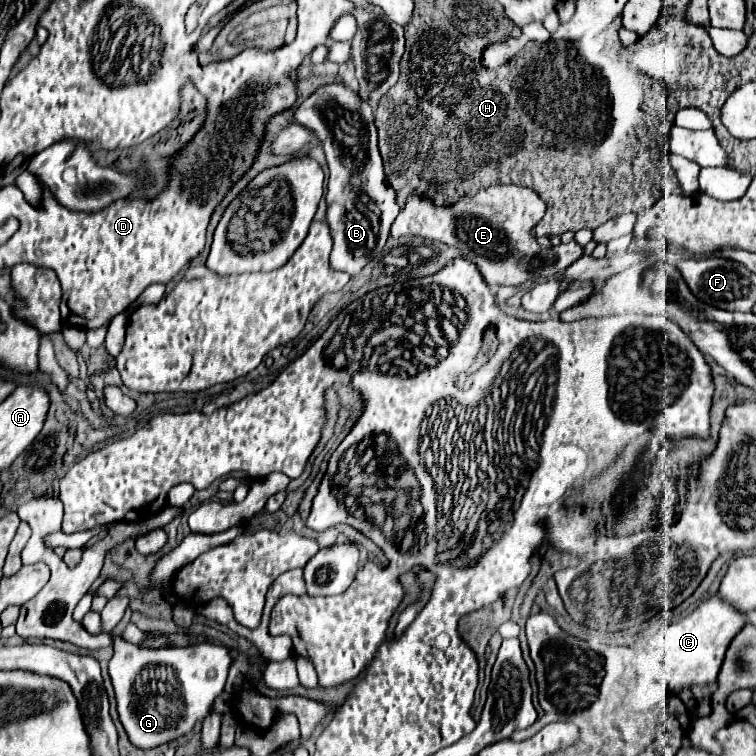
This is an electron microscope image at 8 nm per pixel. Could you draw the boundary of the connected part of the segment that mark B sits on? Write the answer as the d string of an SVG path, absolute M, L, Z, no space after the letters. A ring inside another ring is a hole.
M329 84L321 86L315 90L295 112L295 122L307 126L317 134L317 138L323 142L325 154L327 154L327 164L329 164L329 188L327 188L327 222L331 226L333 234L333 252L331 252L331 266L335 270L343 270L351 276L357 276L373 258L383 254L385 242L389 238L391 224L395 222L399 214L399 204L395 200L393 188L387 186L385 182L385 172L383 172L383 160L377 148L377 128L373 124L373 110L367 102L361 102L355 92L345 88L343 84ZM335 134L341 134L349 138L349 144L343 144L337 140Z

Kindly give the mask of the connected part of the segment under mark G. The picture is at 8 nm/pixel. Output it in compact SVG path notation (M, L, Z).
M119 636L113 640L113 646L115 654L109 660L109 674L117 696L119 718L131 744L141 750L151 750L189 734L197 722L207 718L215 698L225 692L231 666L225 646L201 642L183 648L141 648Z

